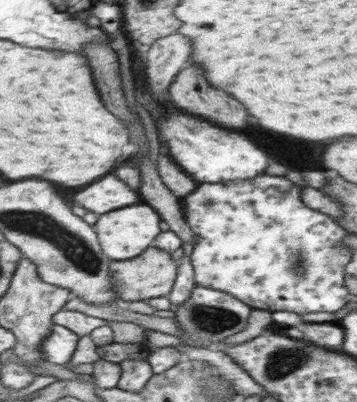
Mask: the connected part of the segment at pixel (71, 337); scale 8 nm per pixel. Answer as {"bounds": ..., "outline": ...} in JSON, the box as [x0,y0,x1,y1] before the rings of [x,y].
{"bounds":[44,325,81,364],"outline":[[[55,325],[51,337],[44,341],[44,355],[47,361],[55,364],[64,364],[71,361],[79,347],[81,336],[64,325]]]}

